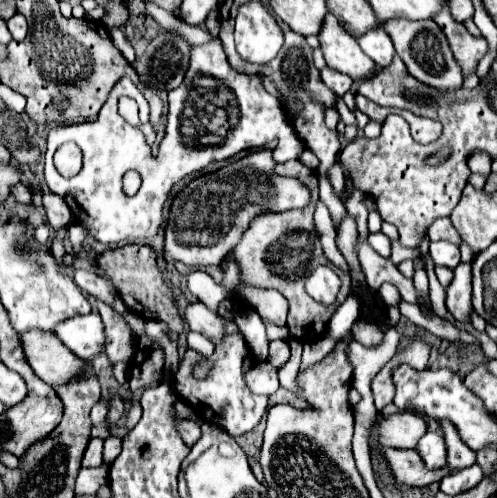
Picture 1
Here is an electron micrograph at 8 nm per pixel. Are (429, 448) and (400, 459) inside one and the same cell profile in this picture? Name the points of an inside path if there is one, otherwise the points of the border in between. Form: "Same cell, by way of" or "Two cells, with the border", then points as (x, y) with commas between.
Two cells, with the border (417, 449), (417, 451), (420, 453), (421, 459), (424, 460), (425, 467), (428, 467), (430, 470), (445, 468), (446, 466)

